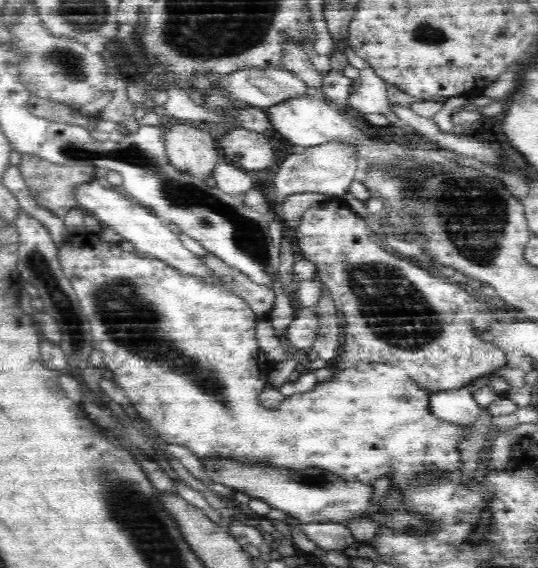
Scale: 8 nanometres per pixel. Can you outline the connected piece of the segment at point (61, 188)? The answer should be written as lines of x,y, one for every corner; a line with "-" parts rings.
21,152
20,155
21,161
18,167
31,197
39,206
62,219
67,216
67,212
71,208
78,207
81,188
96,179
97,166
94,164
61,164
60,162
51,162
34,152

